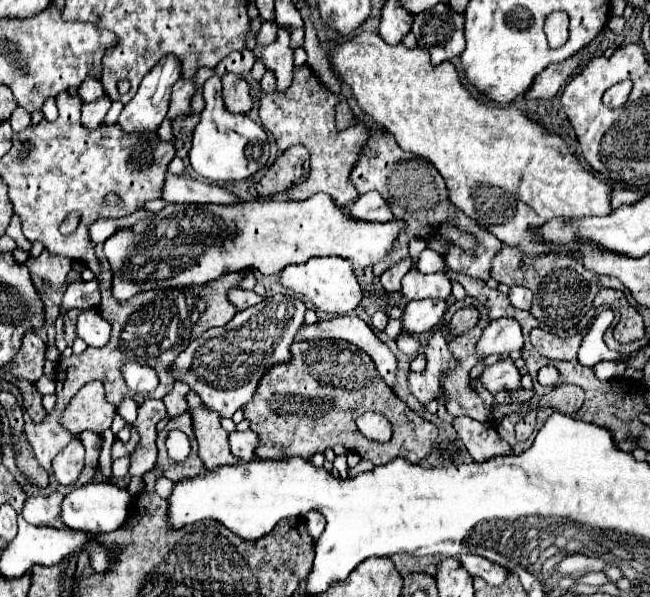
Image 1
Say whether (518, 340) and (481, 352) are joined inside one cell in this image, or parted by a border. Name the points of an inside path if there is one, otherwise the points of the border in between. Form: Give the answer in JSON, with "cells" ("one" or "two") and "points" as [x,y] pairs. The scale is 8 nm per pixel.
{"cells":"one","points":[[498,345]]}

